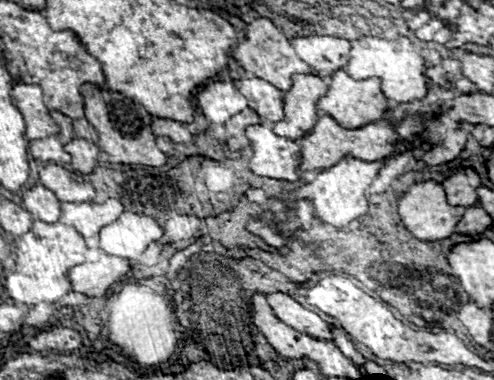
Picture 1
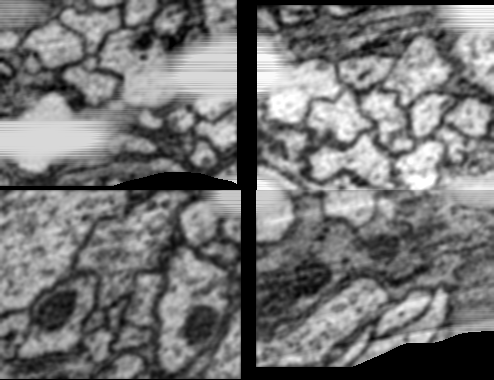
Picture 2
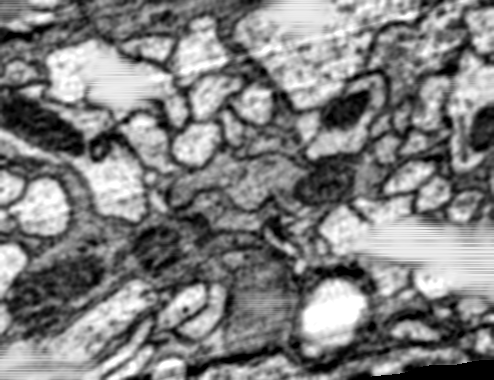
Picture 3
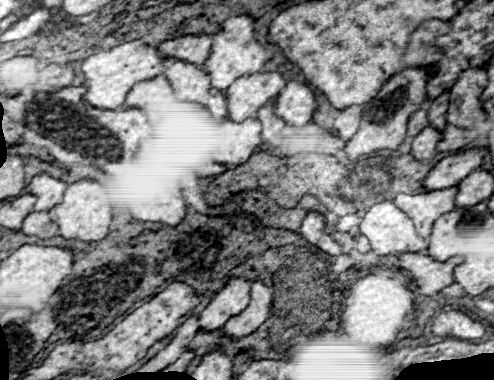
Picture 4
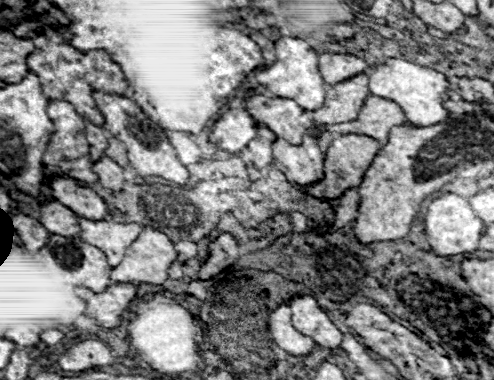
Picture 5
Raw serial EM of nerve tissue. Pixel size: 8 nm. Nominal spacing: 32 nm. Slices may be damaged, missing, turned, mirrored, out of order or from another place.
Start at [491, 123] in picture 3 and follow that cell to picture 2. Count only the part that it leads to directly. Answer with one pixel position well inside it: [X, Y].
[191, 311]

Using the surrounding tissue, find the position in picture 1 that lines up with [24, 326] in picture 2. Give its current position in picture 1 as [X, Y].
[154, 131]

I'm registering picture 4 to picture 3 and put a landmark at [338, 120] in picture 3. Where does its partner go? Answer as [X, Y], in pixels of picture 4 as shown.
[374, 118]

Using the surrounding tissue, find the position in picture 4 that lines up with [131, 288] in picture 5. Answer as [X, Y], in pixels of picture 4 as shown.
[410, 258]

